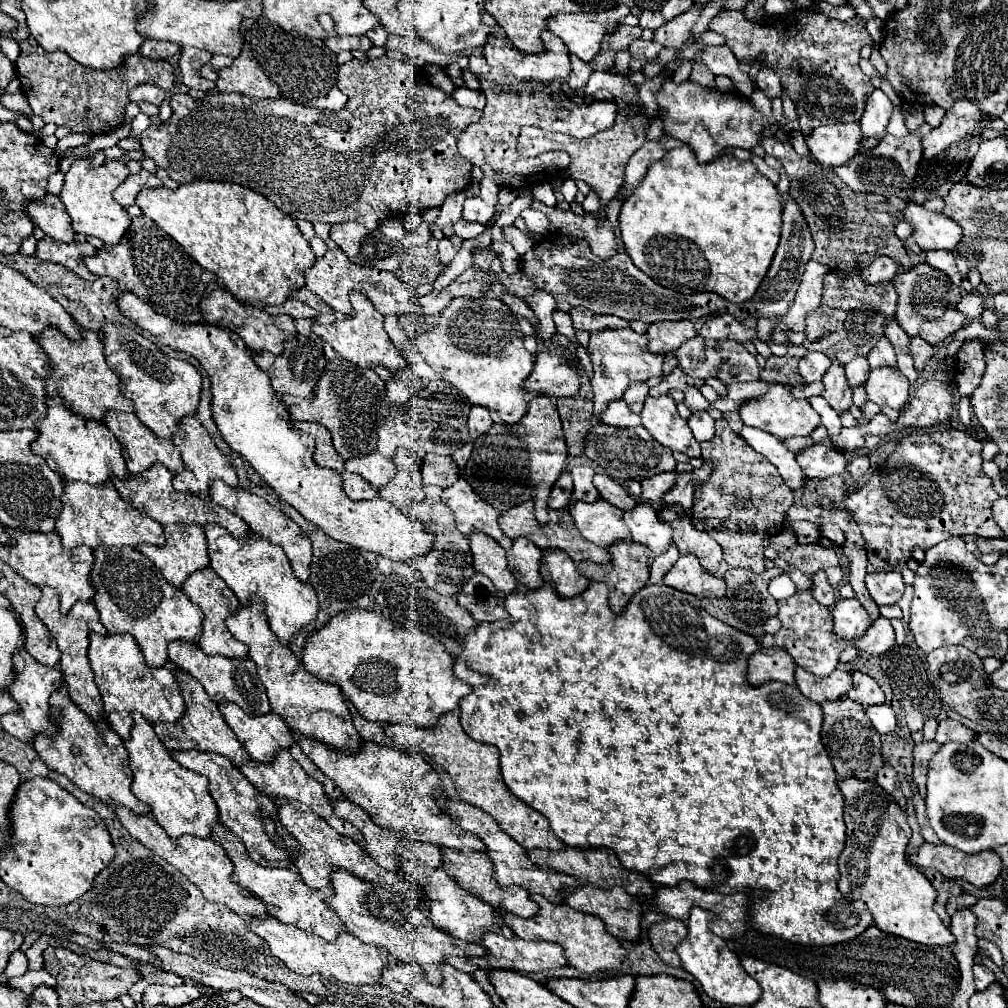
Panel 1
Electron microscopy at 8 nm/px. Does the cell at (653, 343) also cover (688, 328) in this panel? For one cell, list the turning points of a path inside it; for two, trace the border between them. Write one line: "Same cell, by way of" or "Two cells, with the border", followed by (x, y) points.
Same cell, by way of (662, 346), (677, 338)

